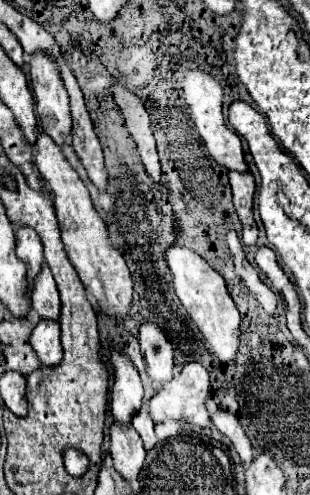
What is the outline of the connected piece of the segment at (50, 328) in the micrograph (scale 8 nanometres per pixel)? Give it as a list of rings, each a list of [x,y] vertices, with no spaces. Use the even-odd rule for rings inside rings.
[[[40,320],[30,336],[32,348],[36,350],[44,366],[56,366],[62,360],[60,324],[58,320]]]

